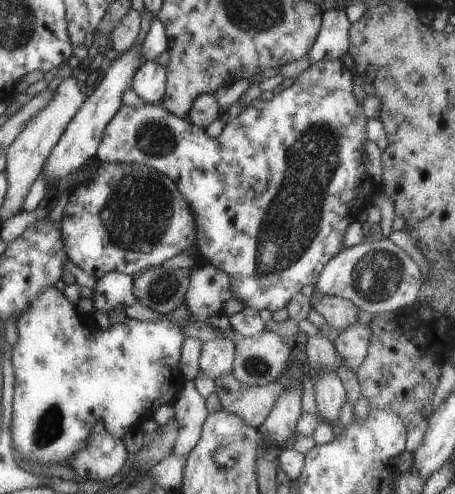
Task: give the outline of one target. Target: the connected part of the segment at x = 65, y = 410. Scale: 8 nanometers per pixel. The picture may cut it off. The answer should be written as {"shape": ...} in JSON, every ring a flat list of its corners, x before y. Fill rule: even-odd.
{"shape":[[60,285,44,288,37,296,29,302,29,308,19,314,15,326,17,329,17,342,11,347,10,361,13,366,14,391,12,394,12,417,10,422,10,435,12,436,12,448,19,454,19,460,28,460,38,462,39,464,67,464,66,460,77,452,88,439,92,426,97,420,102,420,105,430,110,432,116,439,122,439,126,432,137,430,141,422,149,418,153,411,162,404,171,404,176,392,183,386,184,376,179,368,180,348,185,336,181,332,181,323,169,322,167,318,161,318,155,322,138,321,125,317,123,322,110,324,106,331,90,322,84,316,75,311,74,304,70,303,62,293]]}

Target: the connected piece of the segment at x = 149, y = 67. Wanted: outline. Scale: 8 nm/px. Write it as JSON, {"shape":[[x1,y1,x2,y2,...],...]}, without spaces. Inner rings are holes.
{"shape":[[145,61,136,68,130,89,143,102,155,103,163,96,165,84,165,67,153,61]]}

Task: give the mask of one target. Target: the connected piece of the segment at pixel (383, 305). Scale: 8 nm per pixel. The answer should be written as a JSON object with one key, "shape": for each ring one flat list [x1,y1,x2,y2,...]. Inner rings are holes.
{"shape":[[389,237,373,242,363,239,354,246,343,247,329,260,321,269,314,291,350,300,357,310,365,310,372,315,389,312,412,303,417,296,422,274,416,263,415,258,393,244]]}

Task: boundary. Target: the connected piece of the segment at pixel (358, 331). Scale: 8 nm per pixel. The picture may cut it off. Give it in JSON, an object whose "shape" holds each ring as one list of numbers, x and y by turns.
{"shape":[[355,322,346,326,332,343,342,362,351,371,355,371,366,357,369,337,367,326]]}

